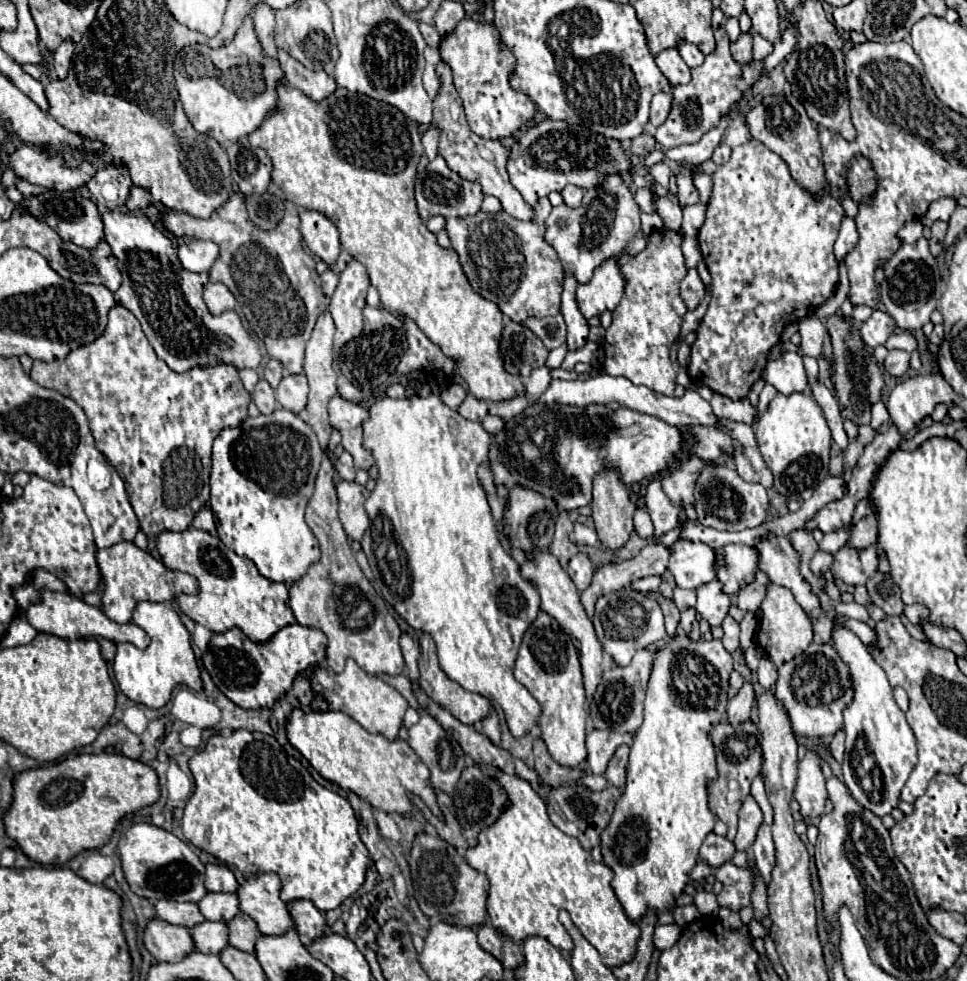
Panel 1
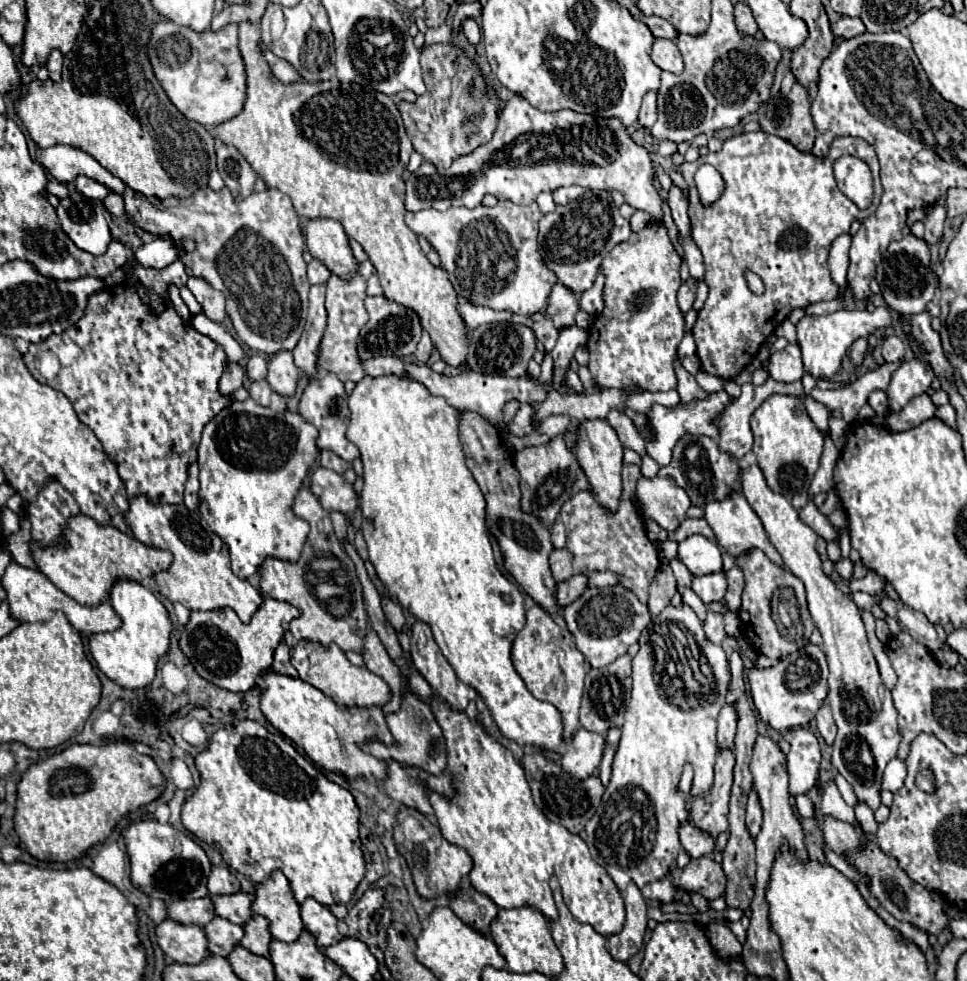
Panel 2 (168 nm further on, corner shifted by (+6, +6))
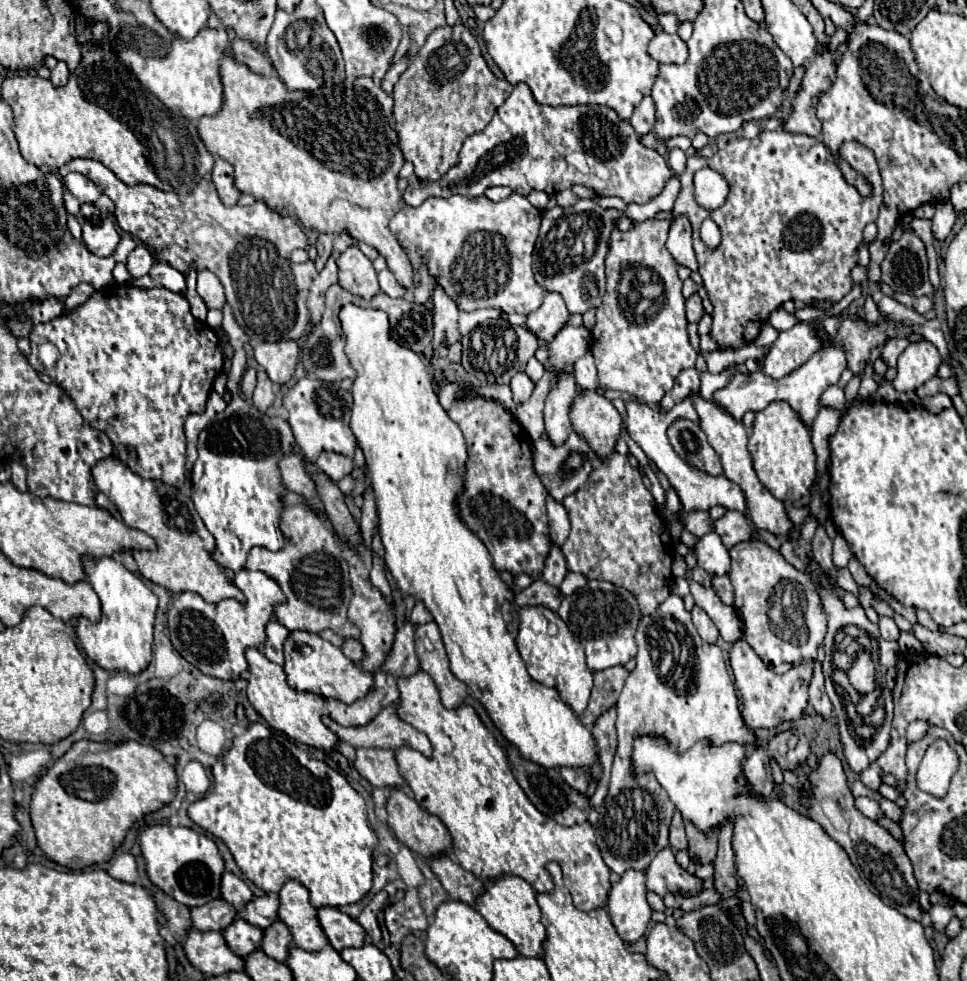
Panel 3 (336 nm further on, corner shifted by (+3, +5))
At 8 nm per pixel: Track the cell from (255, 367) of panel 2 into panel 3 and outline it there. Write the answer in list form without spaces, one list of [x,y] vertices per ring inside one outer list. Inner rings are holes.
[[[248,368],[248,370],[244,372],[240,386],[242,386],[242,392],[250,398],[252,392],[254,392],[254,386],[256,386],[256,370],[254,370],[254,368]]]

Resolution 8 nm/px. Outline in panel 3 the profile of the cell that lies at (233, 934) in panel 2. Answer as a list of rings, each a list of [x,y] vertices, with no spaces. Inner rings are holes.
[[[236,918],[228,928],[224,928],[222,936],[228,944],[228,948],[240,956],[240,958],[246,958],[250,952],[254,952],[260,944],[260,936],[264,932],[260,932],[260,928],[244,922],[242,918]]]

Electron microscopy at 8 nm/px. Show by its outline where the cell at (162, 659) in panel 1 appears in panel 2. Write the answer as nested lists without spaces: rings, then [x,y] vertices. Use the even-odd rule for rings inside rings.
[[[117,579],[109,589],[109,603],[121,617],[121,627],[109,633],[95,633],[89,637],[89,651],[99,667],[111,681],[127,689],[141,689],[155,677],[155,667],[161,655],[169,649],[171,621],[165,605],[137,581]]]

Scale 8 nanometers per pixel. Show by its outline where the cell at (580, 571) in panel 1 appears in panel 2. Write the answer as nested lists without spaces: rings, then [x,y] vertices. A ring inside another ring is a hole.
[[[555,549],[549,557],[549,565],[551,565],[551,573],[553,573],[555,581],[565,581],[573,575],[571,555],[567,549]]]

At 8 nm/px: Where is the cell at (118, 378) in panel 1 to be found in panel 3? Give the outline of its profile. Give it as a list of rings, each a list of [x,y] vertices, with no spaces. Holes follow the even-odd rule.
[[[118,284],[118,286],[108,286],[102,290],[96,290],[84,304],[76,306],[74,310],[70,310],[68,314],[52,320],[52,324],[40,324],[40,328],[34,328],[30,332],[30,342],[32,342],[32,352],[28,356],[28,362],[32,364],[32,368],[36,372],[44,372],[54,384],[58,384],[62,390],[68,392],[68,396],[74,400],[74,404],[78,406],[82,418],[86,422],[90,422],[94,428],[98,428],[100,432],[104,432],[114,446],[114,456],[126,464],[134,474],[146,478],[146,480],[160,480],[168,486],[178,488],[180,482],[184,482],[184,472],[186,472],[186,436],[184,436],[184,422],[190,414],[202,414],[206,410],[206,400],[210,394],[210,388],[216,380],[216,376],[222,372],[222,364],[224,364],[224,356],[222,356],[222,346],[220,346],[220,338],[216,336],[216,332],[204,324],[198,322],[192,314],[190,314],[190,304],[182,294],[170,292],[168,288],[138,288],[132,284]],[[42,342],[54,342],[60,350],[60,360],[56,362],[56,366],[52,370],[42,370],[38,358],[36,358],[36,350]]]

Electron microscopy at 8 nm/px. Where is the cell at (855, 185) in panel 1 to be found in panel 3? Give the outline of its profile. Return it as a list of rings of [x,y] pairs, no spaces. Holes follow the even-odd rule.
[[[742,126],[735,132],[734,139],[726,144],[726,148],[718,149],[712,158],[688,158],[686,170],[680,176],[682,192],[678,194],[676,204],[672,208],[674,216],[686,214],[690,218],[694,252],[698,258],[698,272],[714,306],[710,338],[718,344],[720,350],[736,350],[754,342],[762,326],[768,322],[770,314],[778,310],[786,300],[802,300],[806,306],[842,300],[852,290],[850,270],[856,266],[856,248],[862,242],[862,230],[866,224],[876,220],[884,192],[876,156],[864,144],[856,141],[843,142],[853,147],[855,164],[852,166],[858,172],[862,172],[866,180],[872,184],[872,198],[862,198],[858,190],[842,178],[836,156],[816,138],[776,130],[760,132],[758,138],[746,139],[741,136],[741,132]],[[702,166],[718,170],[730,184],[726,204],[718,210],[704,210],[694,200],[692,176]],[[704,218],[712,218],[722,232],[722,242],[716,250],[708,250],[700,240],[698,232]]]

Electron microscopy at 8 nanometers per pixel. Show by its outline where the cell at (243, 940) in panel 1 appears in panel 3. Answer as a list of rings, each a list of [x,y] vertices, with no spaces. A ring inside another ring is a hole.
[[[276,920],[272,926],[268,926],[264,930],[264,936],[262,936],[262,942],[260,942],[260,950],[266,956],[270,956],[272,960],[276,960],[276,962],[286,962],[290,944],[292,944],[292,936],[290,936],[286,924]]]

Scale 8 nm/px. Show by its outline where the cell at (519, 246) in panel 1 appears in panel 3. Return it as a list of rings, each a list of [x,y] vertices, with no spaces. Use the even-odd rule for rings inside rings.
[[[510,194],[510,198],[502,202],[490,202],[486,196],[480,196],[480,200],[468,200],[466,196],[426,200],[420,208],[404,206],[390,220],[390,228],[412,256],[414,268],[426,258],[430,274],[436,276],[438,284],[460,310],[472,312],[478,308],[500,308],[506,314],[530,314],[540,308],[546,290],[536,282],[532,272],[532,250],[540,230],[540,212],[524,196]]]

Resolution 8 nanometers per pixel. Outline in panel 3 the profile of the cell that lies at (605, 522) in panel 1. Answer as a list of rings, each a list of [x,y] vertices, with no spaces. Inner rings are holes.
[[[584,390],[576,396],[570,416],[574,432],[588,442],[600,460],[608,460],[622,430],[622,418],[612,402],[592,390]]]

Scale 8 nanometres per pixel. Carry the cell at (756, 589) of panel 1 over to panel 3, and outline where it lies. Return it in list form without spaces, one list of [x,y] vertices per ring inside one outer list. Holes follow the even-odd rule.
[[[726,574],[724,576],[714,576],[712,586],[716,588],[716,592],[718,592],[718,596],[722,598],[724,604],[728,604],[728,606],[734,604],[734,588],[732,588],[730,578]]]

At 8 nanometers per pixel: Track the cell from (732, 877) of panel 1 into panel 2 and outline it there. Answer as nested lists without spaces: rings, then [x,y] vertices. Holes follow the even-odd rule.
[[[711,857],[691,859],[683,869],[673,865],[669,869],[669,879],[673,889],[685,893],[699,893],[705,899],[713,901],[725,891],[725,875],[721,865]]]

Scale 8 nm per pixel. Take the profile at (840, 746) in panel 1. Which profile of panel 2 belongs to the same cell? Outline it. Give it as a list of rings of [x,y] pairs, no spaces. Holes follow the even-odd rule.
[[[821,703],[817,715],[815,715],[815,721],[817,721],[817,729],[819,733],[823,735],[823,739],[831,745],[833,739],[835,739],[835,733],[837,733],[837,727],[833,723],[833,715],[831,715],[831,709],[829,709],[829,703]]]

